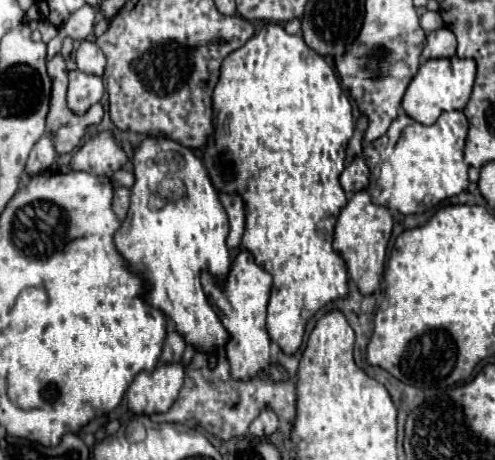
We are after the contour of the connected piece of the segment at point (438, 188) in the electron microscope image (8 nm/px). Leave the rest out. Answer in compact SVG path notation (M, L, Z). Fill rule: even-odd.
M462 111L442 113L434 125L422 125L400 113L388 133L364 147L364 159L370 167L368 191L376 205L404 215L424 213L436 203L460 195L468 189L468 165L464 163L464 143L468 119Z

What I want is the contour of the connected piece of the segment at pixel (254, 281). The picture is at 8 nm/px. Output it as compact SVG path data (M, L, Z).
M242 249L232 261L232 267L224 281L218 281L212 273L204 271L202 287L210 305L216 309L224 329L230 335L230 341L226 343L226 355L228 355L232 377L246 381L254 377L258 371L268 369L270 337L266 333L266 305L272 289L272 275L256 265L252 253Z

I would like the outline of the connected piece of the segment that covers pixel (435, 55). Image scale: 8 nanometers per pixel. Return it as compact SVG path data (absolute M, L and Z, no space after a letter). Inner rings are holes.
M448 27L428 33L426 47L422 51L424 59L440 59L440 57L454 57L454 55L456 55L456 37Z

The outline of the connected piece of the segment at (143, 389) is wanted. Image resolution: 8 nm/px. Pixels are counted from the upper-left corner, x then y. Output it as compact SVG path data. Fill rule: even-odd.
M160 363L152 373L140 373L130 385L128 409L132 413L164 413L172 407L184 381L184 365Z

